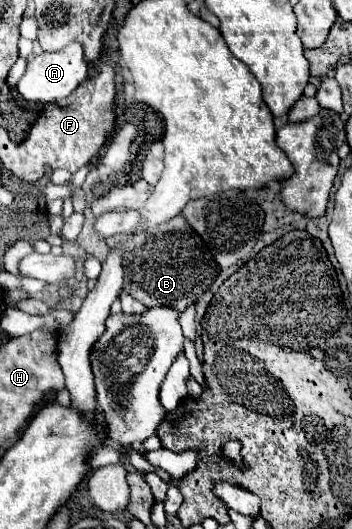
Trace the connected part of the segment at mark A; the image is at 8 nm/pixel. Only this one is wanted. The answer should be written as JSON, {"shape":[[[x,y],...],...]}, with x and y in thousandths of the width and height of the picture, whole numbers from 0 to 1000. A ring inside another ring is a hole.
{"shape":[[[207,79],[185,87],[173,98],[116,98],[94,106],[77,117],[77,132],[48,159],[48,170],[77,193],[128,197],[128,193],[156,193],[196,181],[241,147],[247,147],[247,121],[236,113],[236,91],[230,83]]]}

